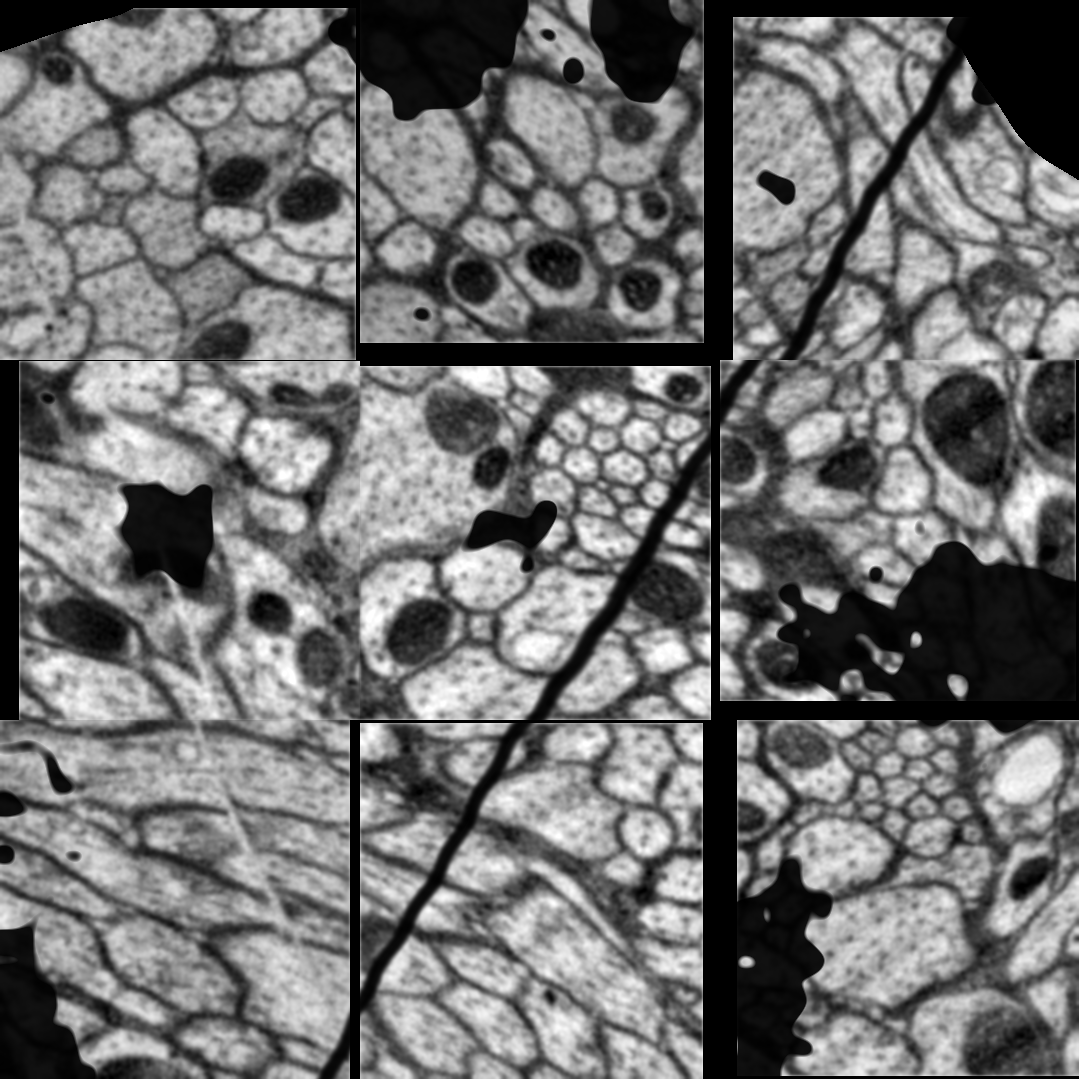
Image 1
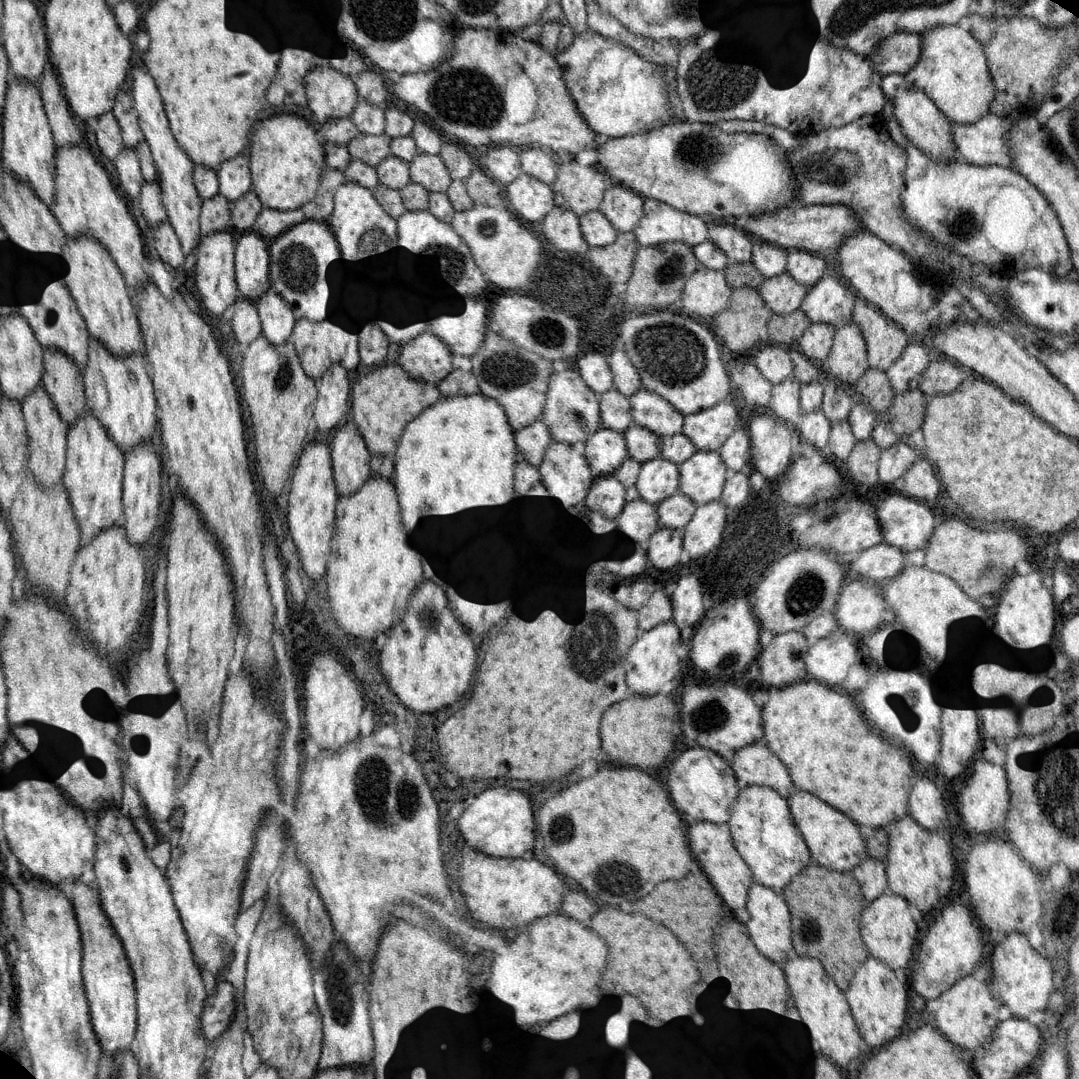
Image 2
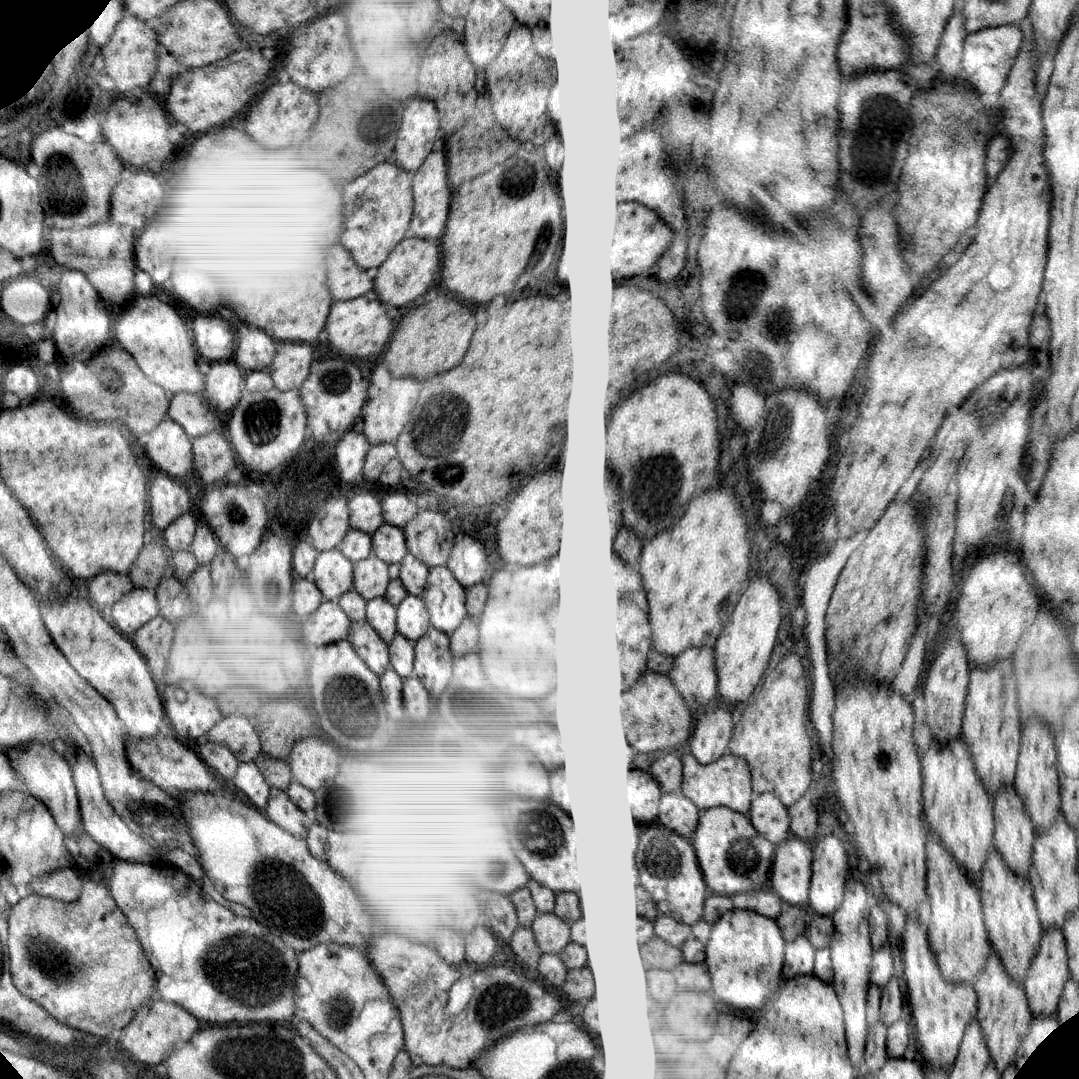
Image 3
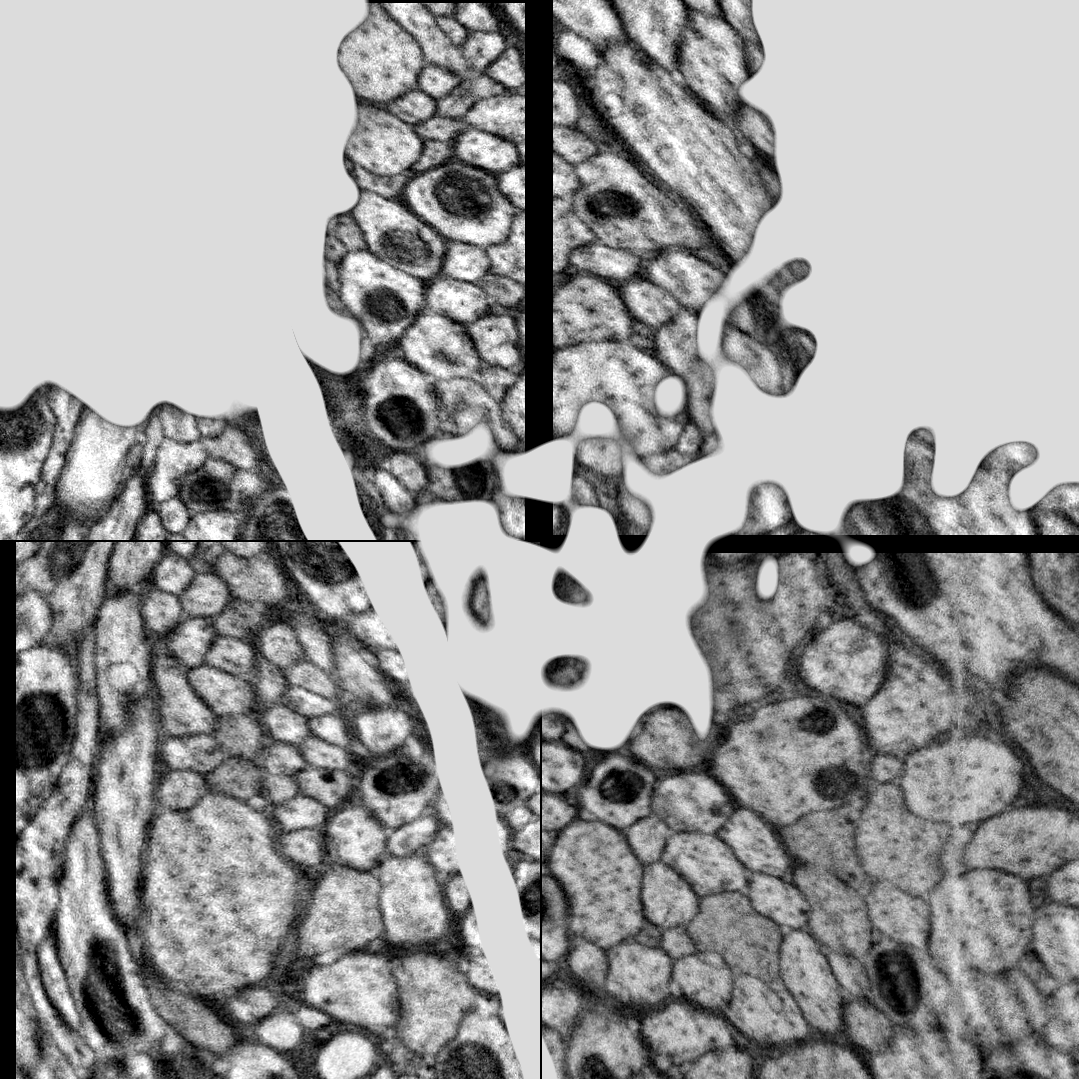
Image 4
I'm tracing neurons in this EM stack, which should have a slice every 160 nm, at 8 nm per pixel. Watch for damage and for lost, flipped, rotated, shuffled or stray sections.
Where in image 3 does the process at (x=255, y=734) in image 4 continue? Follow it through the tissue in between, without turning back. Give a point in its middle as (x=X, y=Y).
(x=175, y=603)

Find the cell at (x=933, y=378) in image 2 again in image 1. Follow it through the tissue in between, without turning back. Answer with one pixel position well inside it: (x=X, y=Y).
(x=829, y=220)

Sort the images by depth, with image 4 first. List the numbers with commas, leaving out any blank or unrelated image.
4, 2, 3, 1

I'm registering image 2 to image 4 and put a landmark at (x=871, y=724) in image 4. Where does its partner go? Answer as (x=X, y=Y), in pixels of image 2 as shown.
(x=532, y=876)

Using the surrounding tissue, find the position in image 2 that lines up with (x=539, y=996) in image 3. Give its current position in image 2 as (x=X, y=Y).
(x=438, y=101)

